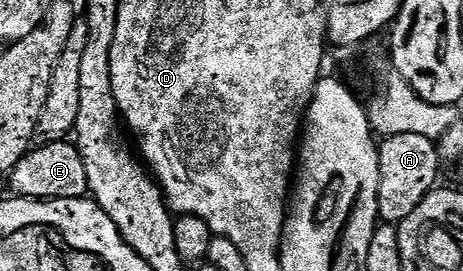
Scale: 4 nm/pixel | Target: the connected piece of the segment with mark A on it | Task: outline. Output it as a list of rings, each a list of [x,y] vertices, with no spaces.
[[[394,135],[379,142],[378,159],[378,211],[380,221],[399,226],[406,215],[414,212],[414,207],[426,199],[426,195],[437,188],[436,176],[440,173],[442,158],[437,142],[424,135]]]

